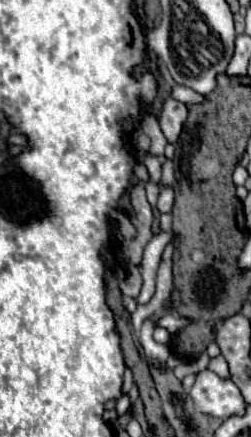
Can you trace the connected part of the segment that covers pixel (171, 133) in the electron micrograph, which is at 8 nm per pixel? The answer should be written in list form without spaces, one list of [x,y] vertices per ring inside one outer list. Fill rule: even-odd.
[[[167,98],[163,108],[161,108],[161,112],[159,112],[159,126],[161,126],[161,130],[163,130],[163,134],[165,134],[169,144],[177,142],[185,118],[187,118],[185,104]]]

